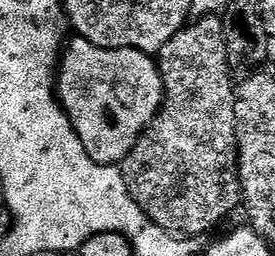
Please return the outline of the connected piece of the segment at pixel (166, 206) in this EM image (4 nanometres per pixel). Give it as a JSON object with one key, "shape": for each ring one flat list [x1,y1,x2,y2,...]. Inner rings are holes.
{"shape":[[204,16,193,20,170,39,159,51,158,64,164,88,164,101,156,117,148,124,119,166,126,187,142,207,142,211,158,227,174,233,181,239,200,239,219,221,224,221,242,205,240,195,240,144,236,138,236,116,234,115,233,70,230,68,224,22,219,16]]}

